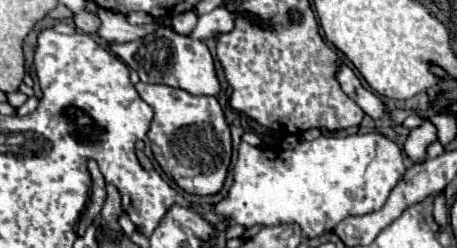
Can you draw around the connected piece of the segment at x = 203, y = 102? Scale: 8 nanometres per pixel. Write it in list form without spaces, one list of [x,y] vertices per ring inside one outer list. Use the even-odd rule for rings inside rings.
[[[138,83],[136,85],[138,95],[152,107],[154,117],[148,129],[148,139],[150,147],[154,153],[154,159],[160,163],[164,173],[170,173],[172,181],[194,195],[214,195],[222,189],[222,183],[228,173],[230,157],[232,157],[232,139],[230,139],[230,129],[224,119],[224,113],[216,101],[216,97],[206,97],[206,95],[192,95],[186,93],[184,89],[174,89],[168,85],[146,85]]]

